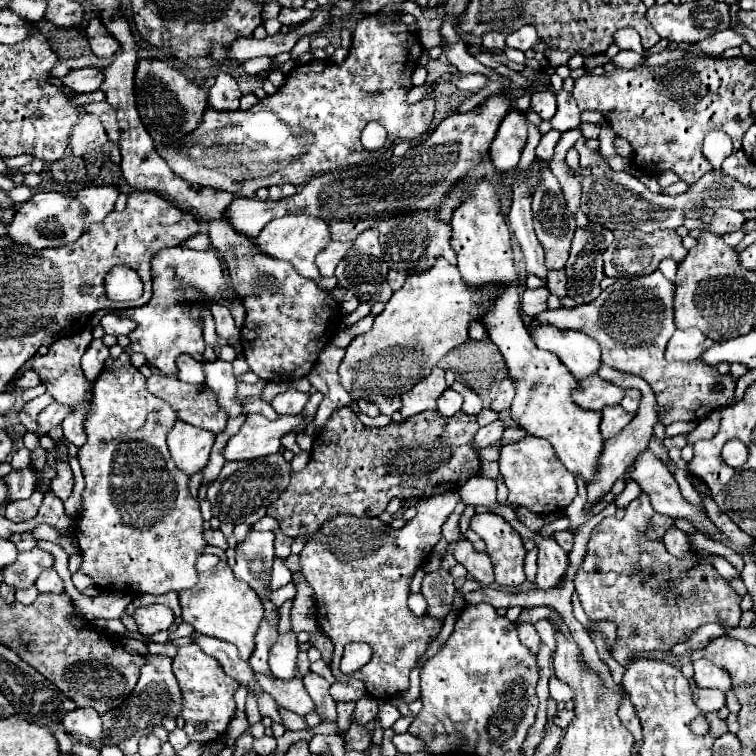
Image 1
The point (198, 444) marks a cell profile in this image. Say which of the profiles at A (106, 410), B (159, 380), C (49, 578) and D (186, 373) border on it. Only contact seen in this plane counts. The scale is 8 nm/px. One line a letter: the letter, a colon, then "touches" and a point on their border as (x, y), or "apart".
A: touches (171, 455)
B: touches (196, 426)
C: apart
D: apart

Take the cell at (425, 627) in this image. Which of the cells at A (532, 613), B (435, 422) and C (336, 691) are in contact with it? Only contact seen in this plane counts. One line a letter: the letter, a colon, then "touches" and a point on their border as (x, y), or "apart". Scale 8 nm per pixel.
A: apart
B: touches (338, 514)
C: touches (353, 678)

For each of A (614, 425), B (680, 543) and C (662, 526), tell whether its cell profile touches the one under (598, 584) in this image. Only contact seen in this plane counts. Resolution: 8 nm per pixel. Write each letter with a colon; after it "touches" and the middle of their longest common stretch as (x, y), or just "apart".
A: apart
B: touches (670, 552)
C: touches (647, 530)

